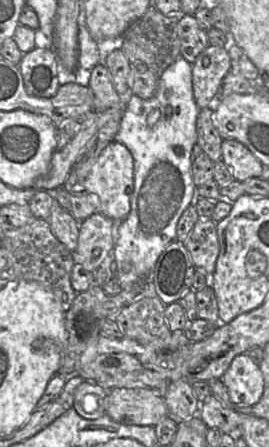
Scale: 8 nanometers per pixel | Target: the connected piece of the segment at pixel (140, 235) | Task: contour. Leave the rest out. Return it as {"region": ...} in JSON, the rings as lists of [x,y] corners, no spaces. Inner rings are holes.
{"region":[[[179,56],[176,61],[159,76],[157,89],[152,98],[145,100],[133,94],[129,94],[127,97],[122,98],[125,99],[125,106],[120,121],[119,130],[115,135],[114,139],[124,144],[132,154],[134,160],[134,189],[131,196],[131,209],[128,216],[124,220],[116,223],[116,241],[113,247],[113,255],[114,261],[116,263],[116,279],[118,280],[121,288],[133,289],[134,285],[138,285],[141,282],[145,282],[146,280],[151,280],[151,274],[154,270],[157,259],[171,242],[177,241],[176,230],[180,217],[188,206],[193,205],[196,199],[196,185],[193,182],[191,174],[191,164],[192,149],[197,143],[196,122],[200,109],[198,108],[193,95],[192,65],[189,64],[182,56]],[[153,110],[160,110],[161,116],[160,119],[156,122],[156,124],[150,127],[147,124],[147,119],[149,114]]]}

